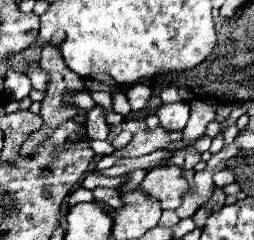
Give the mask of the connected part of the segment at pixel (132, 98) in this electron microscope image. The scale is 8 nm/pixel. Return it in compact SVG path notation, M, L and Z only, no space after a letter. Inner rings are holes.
M137 83L126 93L132 111L138 111L146 107L152 95L152 88L148 85Z

